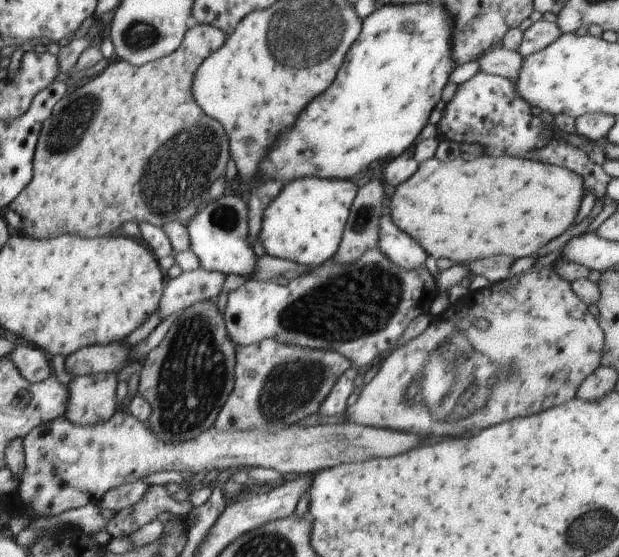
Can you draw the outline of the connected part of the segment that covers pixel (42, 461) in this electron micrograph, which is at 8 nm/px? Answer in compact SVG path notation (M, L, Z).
M118 409L108 421L87 426L74 425L63 415L48 423L41 423L23 437L25 466L20 479L18 498L23 506L29 508L36 517L50 517L50 515L60 515L88 504L98 506L104 492L108 489L137 482L142 477L157 471L178 471L182 474L191 471L195 474L203 469L226 470L241 466L244 470L264 467L276 469L283 475L294 473L294 475L306 476L340 464L364 461L370 457L392 457L392 455L398 455L416 447L420 439L430 438L362 424L316 425L307 428L294 424L273 434L250 429L237 432L218 431L212 426L197 438L172 445L160 441L149 428L148 423L138 421L124 409Z

